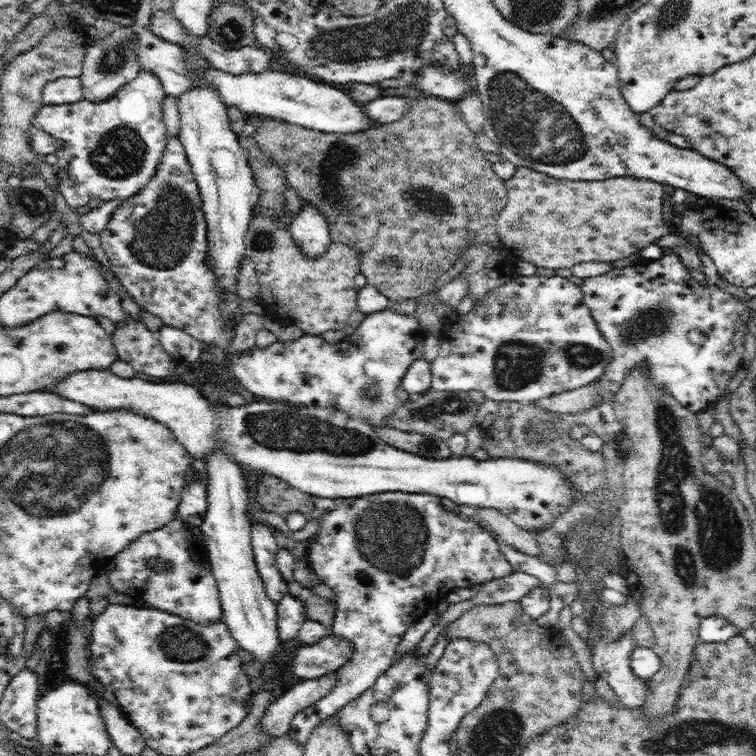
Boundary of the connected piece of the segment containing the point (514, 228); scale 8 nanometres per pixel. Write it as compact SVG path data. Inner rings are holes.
M518 167L516 174L504 181L506 191L508 192L508 202L495 218L497 224L498 236L500 237L501 248L510 252L515 259L520 259L532 263L534 266L544 269L554 269L555 271L560 268L572 269L575 264L582 262L603 262L614 263L617 260L629 258L636 255L643 248L656 241L661 236L672 233L674 230L664 223L664 216L662 215L663 196L665 194L665 186L658 182L653 182L648 179L639 179L634 176L619 176L614 178L607 178L606 180L568 180L554 178L550 175L544 175L526 167Z

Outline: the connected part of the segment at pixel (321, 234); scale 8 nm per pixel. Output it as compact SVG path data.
M304 203L289 225L290 235L309 258L322 256L331 243L328 221L316 206Z

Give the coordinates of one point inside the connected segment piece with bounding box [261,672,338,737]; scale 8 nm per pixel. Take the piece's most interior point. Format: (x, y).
(277, 718)

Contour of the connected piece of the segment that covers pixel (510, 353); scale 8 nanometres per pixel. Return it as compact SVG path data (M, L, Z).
M518 275L512 282L488 292L466 315L452 312L446 321L438 356L430 362L430 390L480 390L486 399L496 402L536 403L548 396L594 383L612 360L612 348L583 301L583 290L558 275Z

